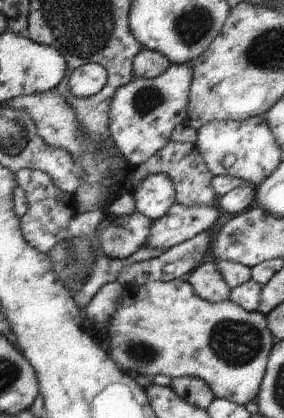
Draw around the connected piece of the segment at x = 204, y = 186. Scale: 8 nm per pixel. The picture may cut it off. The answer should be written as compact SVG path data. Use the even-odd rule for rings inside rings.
M169 140L163 149L157 151L143 165L132 168L132 171L133 179L129 182L131 187L137 185L139 181L143 181L147 175L165 173L173 182L177 204L185 205L185 207L193 207L193 205L217 206L217 195L211 187L213 175L197 146L191 142L179 143Z

